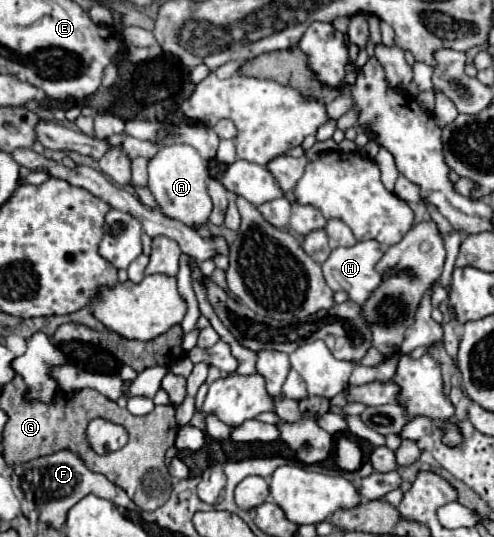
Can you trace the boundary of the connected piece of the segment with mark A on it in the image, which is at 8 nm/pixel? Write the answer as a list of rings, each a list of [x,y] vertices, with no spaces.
[[[173,143],[159,149],[157,157],[149,161],[149,189],[161,205],[161,213],[171,219],[179,219],[189,227],[203,225],[211,213],[211,197],[207,193],[207,161],[185,143]]]

